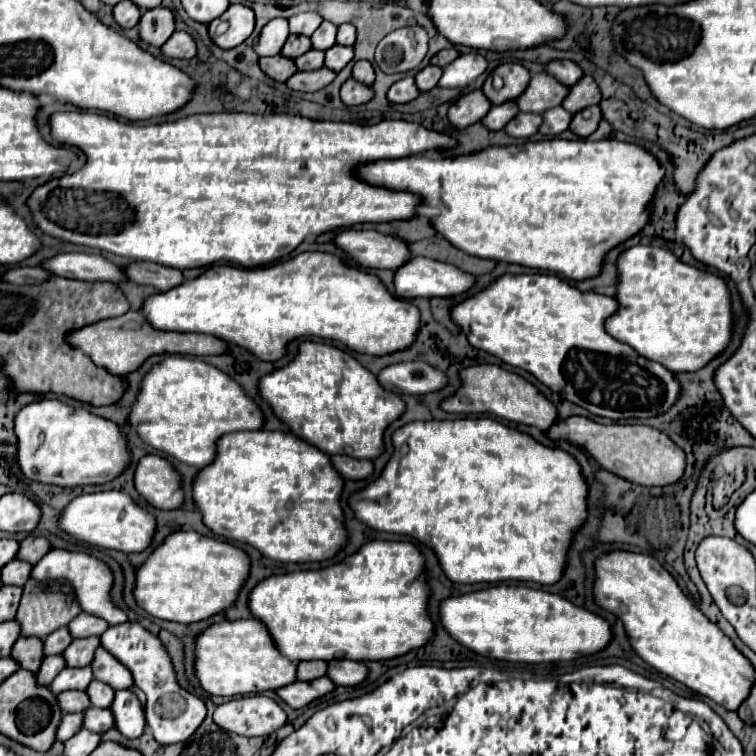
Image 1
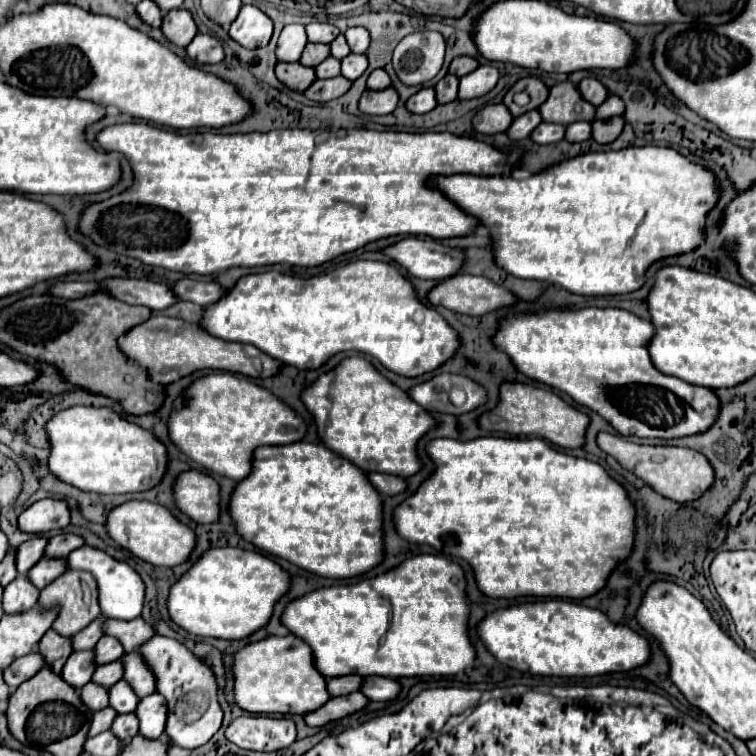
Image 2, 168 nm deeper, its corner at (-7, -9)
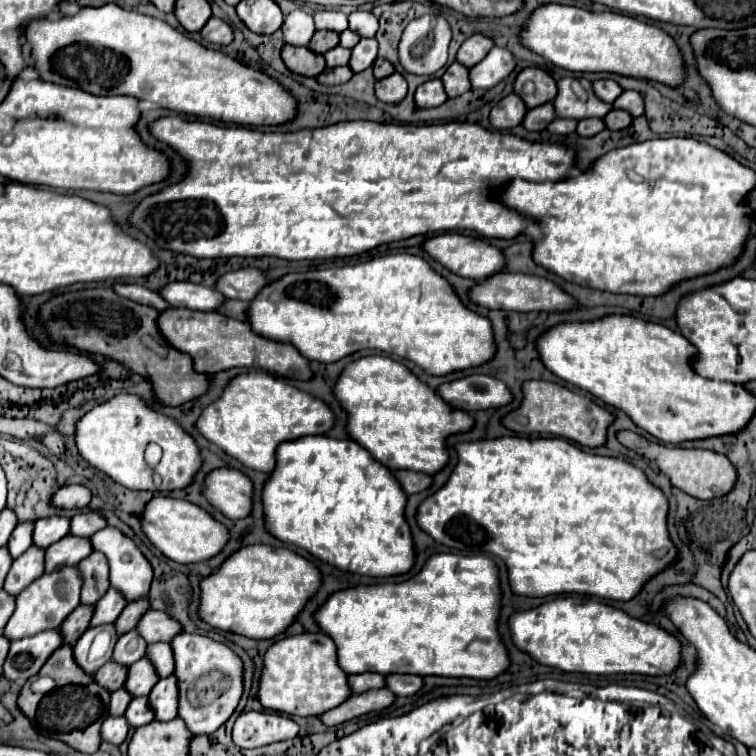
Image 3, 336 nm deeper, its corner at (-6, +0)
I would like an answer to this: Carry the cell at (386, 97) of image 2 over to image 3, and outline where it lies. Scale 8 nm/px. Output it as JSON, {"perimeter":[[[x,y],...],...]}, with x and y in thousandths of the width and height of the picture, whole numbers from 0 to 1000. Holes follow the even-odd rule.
{"perimeter":[[[521,95],[519,101],[511,101],[505,106],[500,106],[497,114],[495,114],[497,130],[503,135],[511,135],[511,138],[529,135],[537,127],[537,116],[540,116],[537,114],[537,106],[526,95]]]}

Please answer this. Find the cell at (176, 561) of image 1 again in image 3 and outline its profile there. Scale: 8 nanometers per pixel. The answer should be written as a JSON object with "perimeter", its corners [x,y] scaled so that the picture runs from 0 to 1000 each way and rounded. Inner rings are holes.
{"perimeter":[[[352,720],[320,722],[307,730],[291,751],[265,767],[262,815],[288,833],[339,847],[362,844],[381,831],[421,775],[423,757],[397,733]]]}

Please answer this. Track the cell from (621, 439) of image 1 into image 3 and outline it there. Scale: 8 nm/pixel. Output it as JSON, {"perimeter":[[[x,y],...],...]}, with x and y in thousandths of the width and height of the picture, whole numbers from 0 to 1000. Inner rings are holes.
{"perimeter":[[[820,569],[815,571],[815,579],[823,590],[844,598],[847,603],[857,606],[860,611],[865,611],[876,627],[881,627],[886,632],[886,640],[894,643],[897,648],[926,659],[926,661],[939,661],[947,656],[955,656],[960,651],[968,648],[968,640],[974,635],[974,622],[966,614],[966,608],[958,601],[942,598],[942,595],[929,595],[929,593],[899,593],[899,590],[881,590],[873,585],[860,585],[852,577],[844,577],[841,571],[831,571],[831,569]]]}

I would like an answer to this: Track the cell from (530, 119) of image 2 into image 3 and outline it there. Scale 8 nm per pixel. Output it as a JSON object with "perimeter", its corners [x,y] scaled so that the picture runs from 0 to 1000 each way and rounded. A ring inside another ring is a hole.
{"perimeter":[[[722,135],[712,143],[701,143],[690,159],[690,167],[696,172],[704,172],[704,175],[712,175],[712,172],[720,172],[730,159],[735,156],[733,151],[733,143],[730,143],[730,135]]]}

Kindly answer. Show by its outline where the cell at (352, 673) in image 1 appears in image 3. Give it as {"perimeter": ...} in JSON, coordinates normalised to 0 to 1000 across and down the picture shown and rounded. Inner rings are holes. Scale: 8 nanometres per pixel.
{"perimeter":[[[513,892],[511,910],[524,921],[542,921],[558,910],[558,897],[545,892]]]}

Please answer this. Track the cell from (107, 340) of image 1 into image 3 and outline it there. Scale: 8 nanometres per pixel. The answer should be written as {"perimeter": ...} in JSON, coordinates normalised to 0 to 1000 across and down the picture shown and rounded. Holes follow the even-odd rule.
{"perimeter":[[[220,407],[217,413],[209,415],[206,431],[217,450],[254,471],[257,476],[257,489],[267,495],[283,495],[291,489],[304,489],[304,487],[333,487],[341,481],[341,489],[362,492],[378,500],[392,500],[392,503],[407,503],[413,500],[413,492],[407,487],[407,476],[392,466],[392,460],[381,455],[365,455],[360,450],[349,450],[347,444],[339,444],[328,429],[294,418],[288,413],[265,413],[265,410],[249,410],[249,407]]]}

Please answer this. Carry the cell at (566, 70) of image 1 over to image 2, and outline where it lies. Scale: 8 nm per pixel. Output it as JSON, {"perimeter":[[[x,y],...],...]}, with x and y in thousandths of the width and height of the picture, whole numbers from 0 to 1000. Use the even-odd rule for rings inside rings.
{"perimeter":[[[784,102],[771,104],[771,107],[766,110],[766,120],[769,120],[771,131],[776,131],[776,134],[784,136],[784,139],[795,139],[795,134],[800,134],[800,128],[806,128],[803,115],[800,115],[795,107],[784,104]]]}

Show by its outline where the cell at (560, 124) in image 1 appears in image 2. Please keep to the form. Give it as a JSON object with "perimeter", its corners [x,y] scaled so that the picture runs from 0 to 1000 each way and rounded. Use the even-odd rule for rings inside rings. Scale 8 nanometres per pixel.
{"perimeter":[[[763,160],[763,163],[753,165],[750,176],[747,176],[747,184],[755,187],[755,189],[769,189],[769,187],[782,184],[782,163]]]}

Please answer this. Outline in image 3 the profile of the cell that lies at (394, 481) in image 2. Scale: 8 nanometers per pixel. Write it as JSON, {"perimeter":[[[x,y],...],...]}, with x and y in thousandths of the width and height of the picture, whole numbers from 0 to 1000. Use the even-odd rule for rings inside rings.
{"perimeter":[[[521,622],[521,632],[529,638],[529,643],[537,653],[558,651],[571,640],[571,630],[566,630],[561,624],[548,624],[548,622]]]}

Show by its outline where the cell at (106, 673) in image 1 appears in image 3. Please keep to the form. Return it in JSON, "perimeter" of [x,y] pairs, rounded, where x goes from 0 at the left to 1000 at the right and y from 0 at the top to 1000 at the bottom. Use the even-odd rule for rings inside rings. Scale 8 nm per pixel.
{"perimeter":[[[206,849],[206,852],[196,852],[193,854],[193,870],[201,876],[206,892],[212,897],[220,897],[230,889],[230,878],[228,878],[228,857],[222,849]]]}

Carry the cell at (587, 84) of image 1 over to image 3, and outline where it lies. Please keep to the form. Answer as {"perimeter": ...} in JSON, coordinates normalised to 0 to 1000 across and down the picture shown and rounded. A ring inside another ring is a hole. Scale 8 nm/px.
{"perimeter":[[[825,119],[825,122],[810,135],[810,140],[833,148],[839,156],[852,151],[852,132],[849,132],[849,127],[847,127],[844,122],[839,122],[839,119]]]}

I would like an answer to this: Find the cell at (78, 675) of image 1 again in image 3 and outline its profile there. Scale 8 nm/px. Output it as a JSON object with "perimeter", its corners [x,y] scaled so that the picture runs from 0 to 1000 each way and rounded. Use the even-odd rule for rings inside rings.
{"perimeter":[[[175,833],[175,836],[156,844],[146,873],[169,884],[190,868],[190,857],[193,857],[193,849],[183,841],[180,833]]]}

